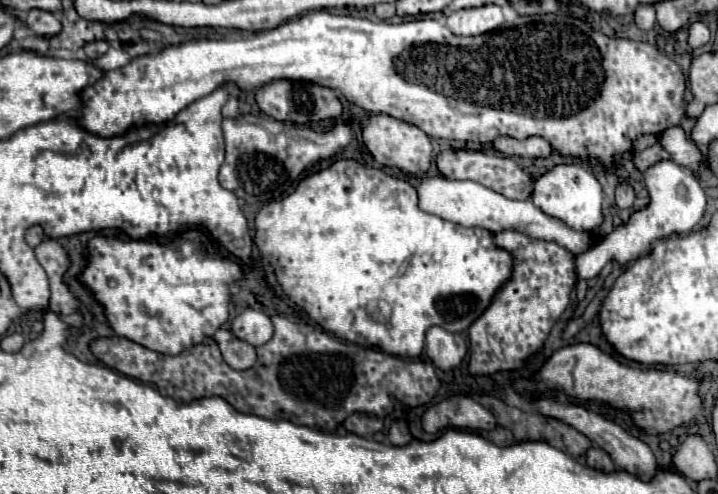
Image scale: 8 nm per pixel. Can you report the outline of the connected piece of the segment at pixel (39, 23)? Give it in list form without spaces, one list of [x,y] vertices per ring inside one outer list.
[[[32,9],[32,11],[24,13],[24,23],[34,35],[40,35],[46,39],[50,39],[62,31],[60,19],[54,13],[42,11],[42,9]]]

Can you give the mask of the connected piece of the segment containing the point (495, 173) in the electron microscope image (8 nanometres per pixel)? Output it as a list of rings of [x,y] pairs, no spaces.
[[[448,149],[448,151],[440,151],[436,155],[436,167],[448,179],[472,179],[472,181],[478,181],[478,183],[486,185],[492,191],[502,193],[504,197],[526,199],[532,193],[532,181],[528,177],[528,173],[524,173],[514,159],[510,159],[510,161],[508,159],[510,157],[486,155],[482,151],[464,151],[464,149],[454,151],[454,149]]]

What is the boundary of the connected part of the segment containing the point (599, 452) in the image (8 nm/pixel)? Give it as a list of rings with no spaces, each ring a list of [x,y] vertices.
[[[590,447],[586,451],[586,463],[588,463],[588,467],[598,469],[598,471],[606,471],[606,473],[614,471],[614,463],[612,463],[610,455],[604,449],[598,449],[598,447]]]

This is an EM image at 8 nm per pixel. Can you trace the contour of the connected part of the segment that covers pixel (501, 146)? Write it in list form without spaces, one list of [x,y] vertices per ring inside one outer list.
[[[498,137],[494,141],[494,147],[504,153],[504,155],[518,155],[518,153],[524,153],[524,143],[512,139],[512,137]]]

